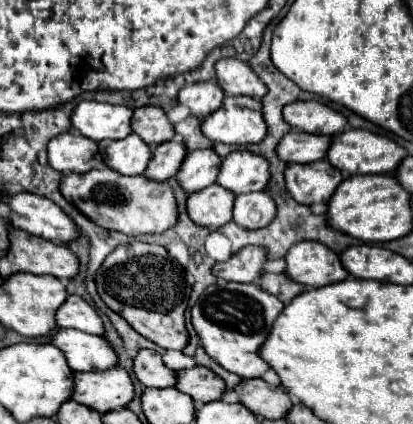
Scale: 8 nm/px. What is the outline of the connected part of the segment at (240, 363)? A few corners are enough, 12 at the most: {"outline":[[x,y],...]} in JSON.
{"outline":[[220,282],[192,308],[204,350],[242,378],[284,304],[258,284]]}

